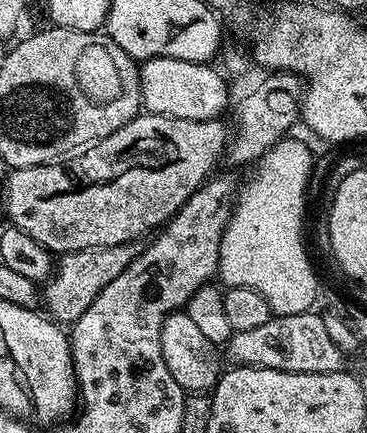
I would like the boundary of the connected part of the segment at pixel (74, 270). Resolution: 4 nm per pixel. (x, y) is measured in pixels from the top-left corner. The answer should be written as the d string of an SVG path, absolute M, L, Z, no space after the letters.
M125 241L122 245L113 245L107 249L85 249L75 253L64 253L57 258L56 268L51 272L40 293L40 301L45 312L59 323L73 323L92 307L96 295L130 266L140 252L138 241Z

